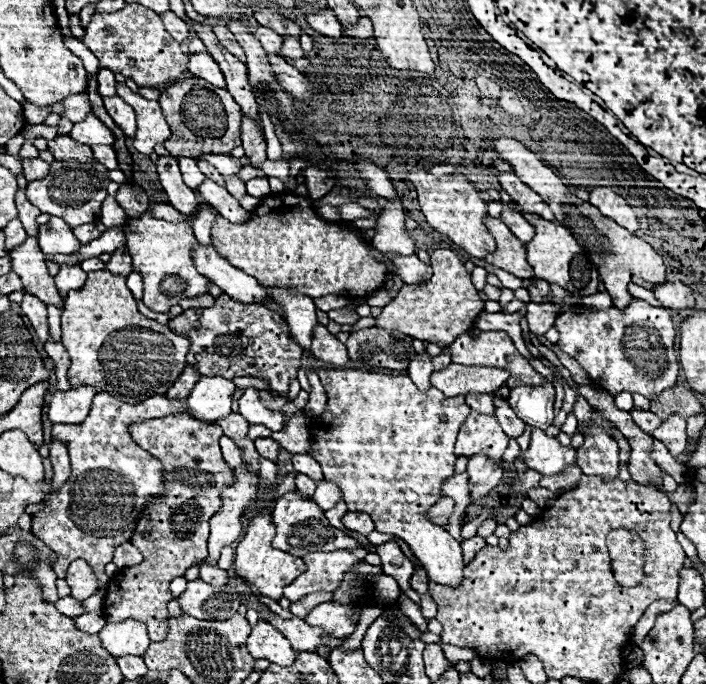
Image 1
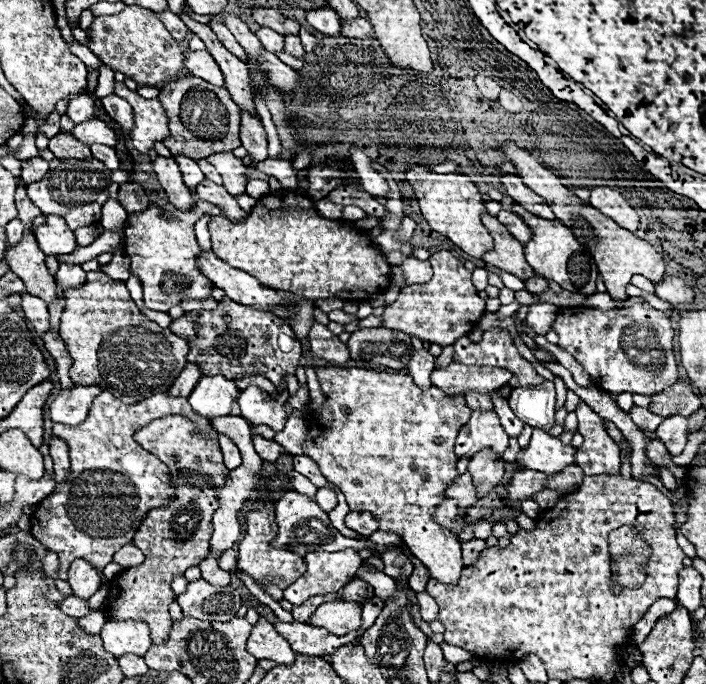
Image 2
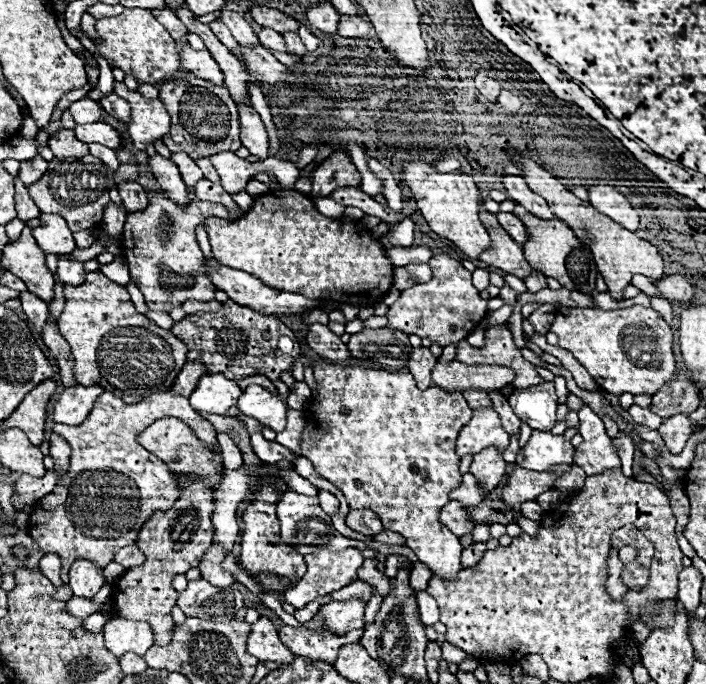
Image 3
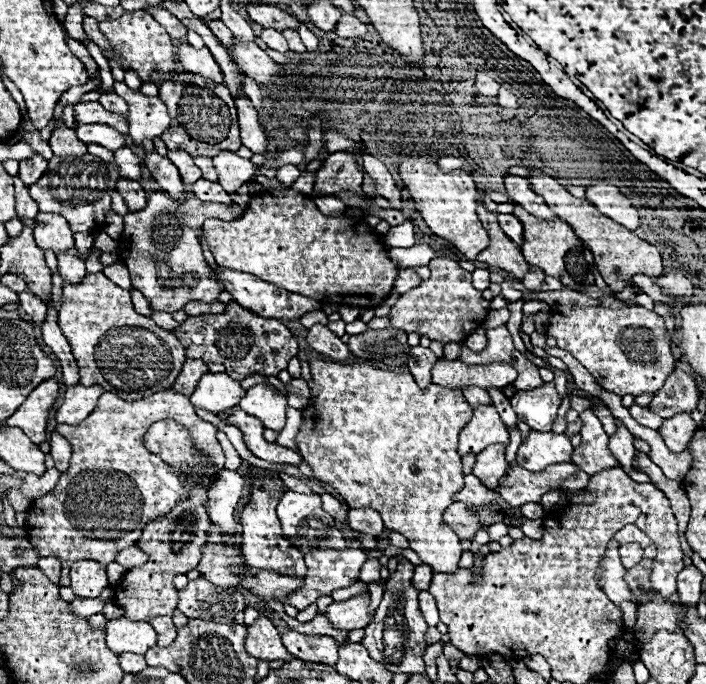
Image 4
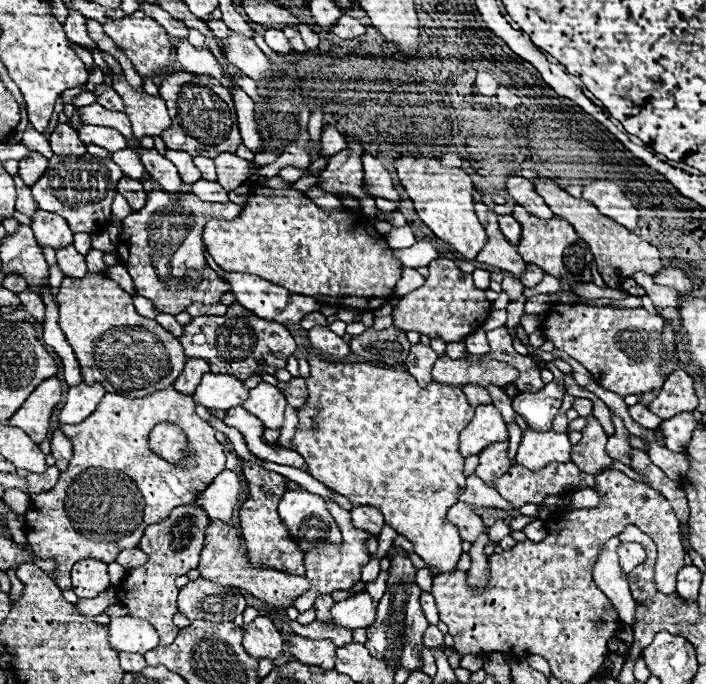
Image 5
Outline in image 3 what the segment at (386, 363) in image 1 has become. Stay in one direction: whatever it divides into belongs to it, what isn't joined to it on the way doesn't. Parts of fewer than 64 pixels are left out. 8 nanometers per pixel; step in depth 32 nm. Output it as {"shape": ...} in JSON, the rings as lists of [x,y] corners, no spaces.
{"shape":[[[364,328],[362,332],[352,334],[348,350],[352,358],[390,368],[404,368],[412,354],[408,334],[392,332],[392,328]]]}

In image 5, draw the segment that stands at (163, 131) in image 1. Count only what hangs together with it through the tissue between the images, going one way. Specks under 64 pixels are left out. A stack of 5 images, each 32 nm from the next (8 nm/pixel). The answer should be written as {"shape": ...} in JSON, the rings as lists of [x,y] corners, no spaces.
{"shape":[[[116,78],[112,88],[126,104],[126,116],[130,118],[134,140],[142,140],[144,136],[160,136],[166,128],[170,128],[170,116],[160,96],[148,96],[142,88],[130,88],[126,80]]]}

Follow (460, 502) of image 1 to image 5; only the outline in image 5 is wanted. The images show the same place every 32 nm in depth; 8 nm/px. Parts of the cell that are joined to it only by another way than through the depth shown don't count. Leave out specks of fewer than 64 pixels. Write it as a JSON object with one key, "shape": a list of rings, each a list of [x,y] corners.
{"shape":[[[466,476],[466,488],[460,494],[460,502],[466,502],[470,506],[512,510],[512,504],[508,504],[494,488],[486,486],[478,476]]]}

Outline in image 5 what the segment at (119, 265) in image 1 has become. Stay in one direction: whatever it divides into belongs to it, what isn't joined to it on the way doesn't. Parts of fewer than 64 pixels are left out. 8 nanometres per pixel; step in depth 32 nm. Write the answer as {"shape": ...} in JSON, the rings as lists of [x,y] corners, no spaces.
{"shape":[[[116,264],[116,266],[110,266],[106,268],[104,272],[110,280],[114,280],[122,290],[126,290],[128,294],[134,294],[134,284],[132,284],[132,278],[128,276],[128,270],[122,266],[122,264]]]}

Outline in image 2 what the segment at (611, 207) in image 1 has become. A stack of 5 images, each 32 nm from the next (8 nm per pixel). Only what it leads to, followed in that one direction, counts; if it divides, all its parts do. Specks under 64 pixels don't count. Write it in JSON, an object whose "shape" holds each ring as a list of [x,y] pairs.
{"shape":[[[594,186],[590,190],[590,204],[598,208],[604,216],[612,218],[622,228],[636,232],[638,230],[638,214],[636,210],[626,202],[622,194],[608,186]]]}

